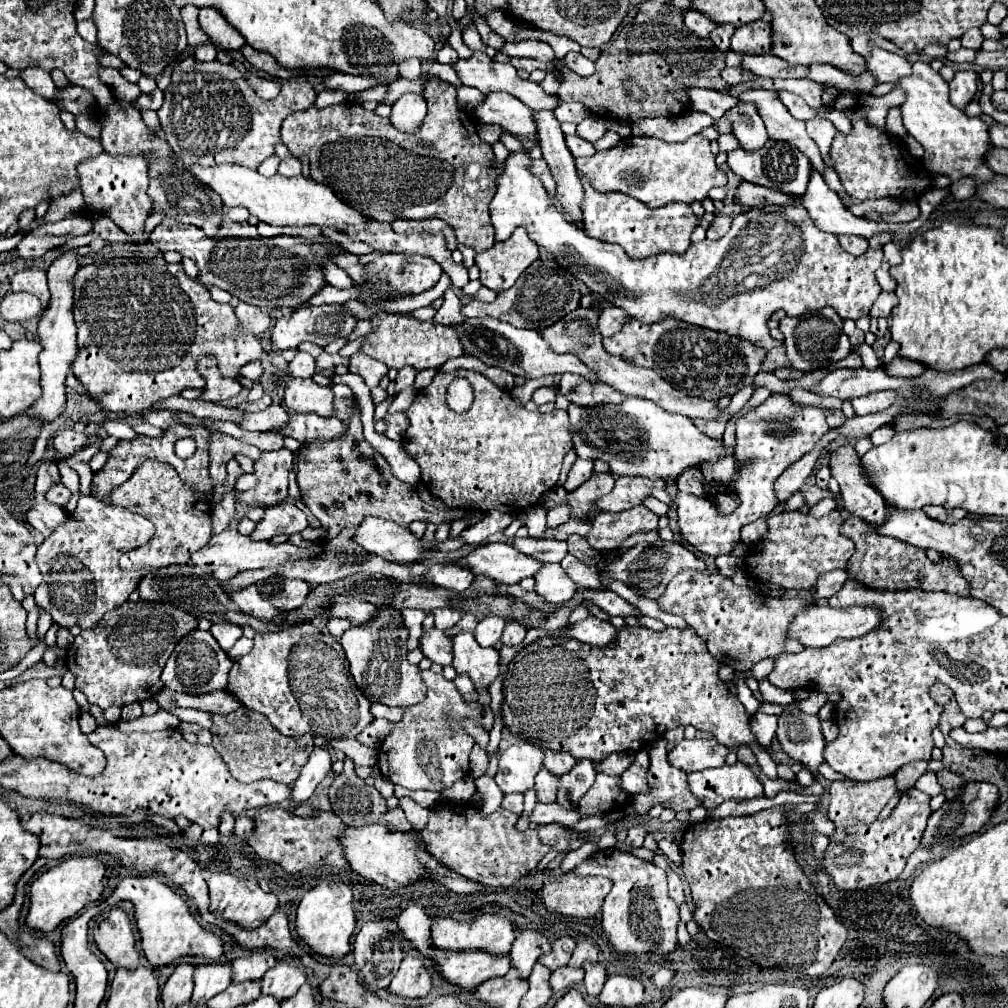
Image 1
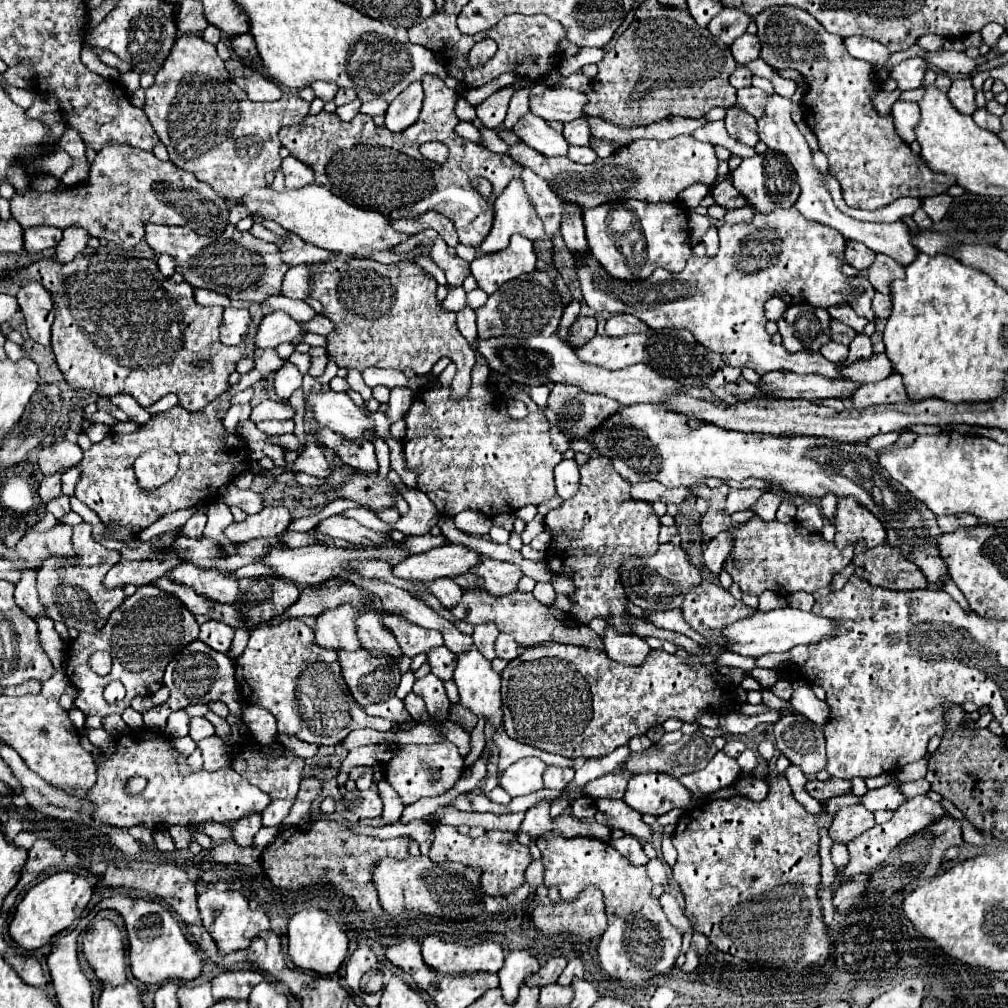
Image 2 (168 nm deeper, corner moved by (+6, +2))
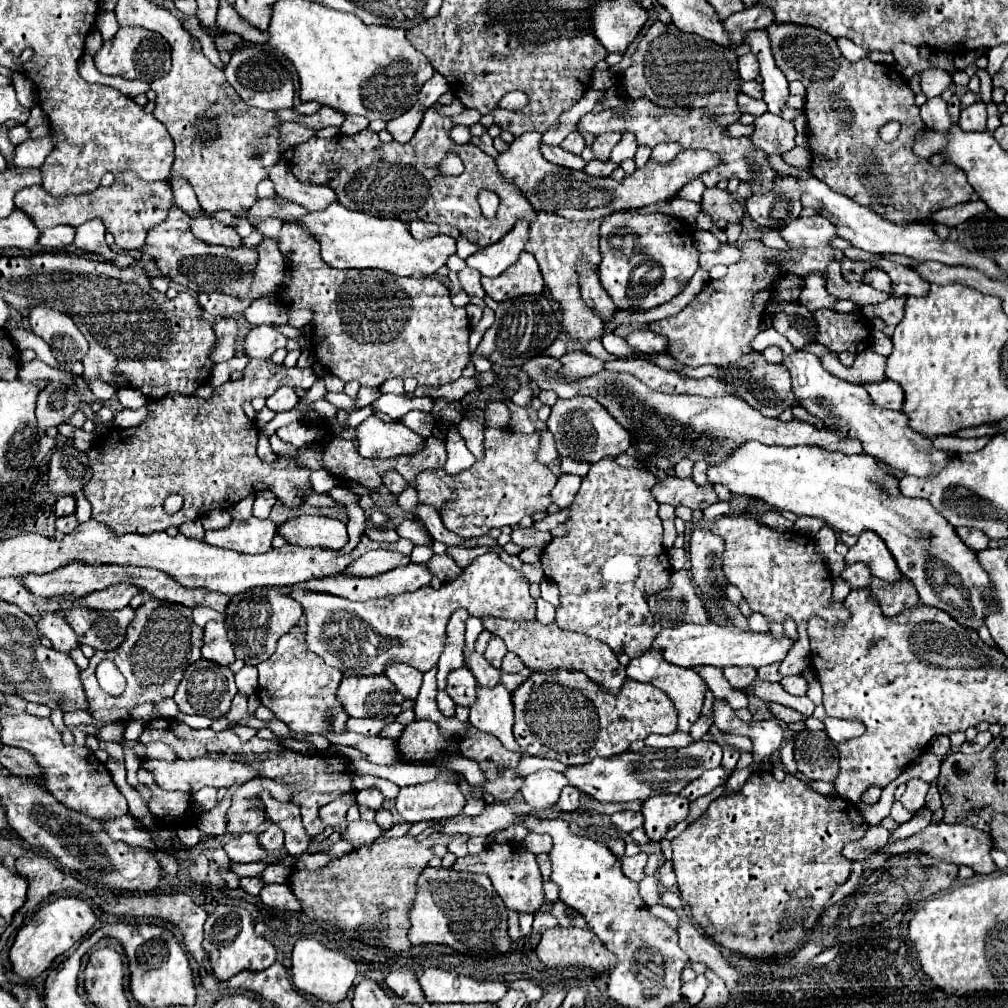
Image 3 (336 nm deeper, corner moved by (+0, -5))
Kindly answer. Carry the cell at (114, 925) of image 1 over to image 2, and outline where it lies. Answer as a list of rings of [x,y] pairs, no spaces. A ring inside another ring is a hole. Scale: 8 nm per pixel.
[[[112,921],[92,923],[90,933],[84,933],[82,953],[102,983],[118,987],[128,981],[122,935]]]

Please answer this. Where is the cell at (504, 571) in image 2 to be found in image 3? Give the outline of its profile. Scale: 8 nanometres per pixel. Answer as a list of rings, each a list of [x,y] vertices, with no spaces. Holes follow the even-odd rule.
[[[490,550],[464,568],[464,574],[452,582],[444,582],[438,590],[424,586],[416,592],[352,602],[334,594],[290,586],[290,596],[296,598],[306,612],[308,650],[318,654],[328,666],[338,668],[344,676],[382,674],[390,660],[404,662],[420,672],[428,672],[444,652],[446,624],[450,614],[458,608],[464,608],[469,615],[477,618],[494,616],[510,620],[534,620],[536,600],[528,594],[530,582],[524,578],[524,574],[518,576],[518,572],[520,570],[504,564],[500,556]]]

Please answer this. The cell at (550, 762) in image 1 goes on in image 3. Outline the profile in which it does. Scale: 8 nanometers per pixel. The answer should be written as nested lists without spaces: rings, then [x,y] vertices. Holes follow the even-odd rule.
[[[564,786],[564,792],[560,794],[560,800],[558,800],[558,808],[562,812],[574,812],[580,804],[580,790],[576,786]]]

